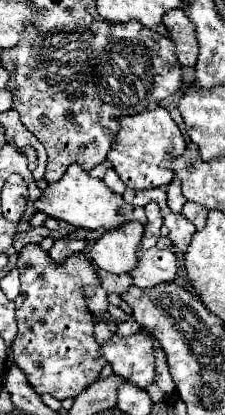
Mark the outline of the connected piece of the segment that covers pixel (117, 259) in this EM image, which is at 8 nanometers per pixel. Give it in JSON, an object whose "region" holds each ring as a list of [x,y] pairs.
{"region":[[[126,223],[114,231],[106,231],[90,249],[92,263],[116,275],[132,271],[138,261],[142,233],[144,227],[140,223]]]}

